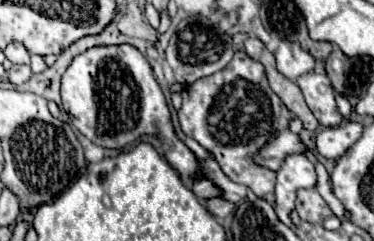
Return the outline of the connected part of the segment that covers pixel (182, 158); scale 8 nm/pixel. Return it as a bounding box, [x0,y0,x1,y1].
[62,44,196,180]

